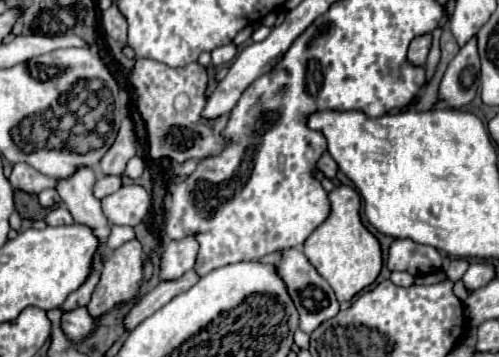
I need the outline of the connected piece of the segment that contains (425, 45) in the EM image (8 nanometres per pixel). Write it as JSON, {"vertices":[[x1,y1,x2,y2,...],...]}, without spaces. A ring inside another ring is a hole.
{"vertices":[[422,34,422,36,414,38,408,48,408,64,424,66,428,52,430,52,430,46,432,46,432,34]]}

